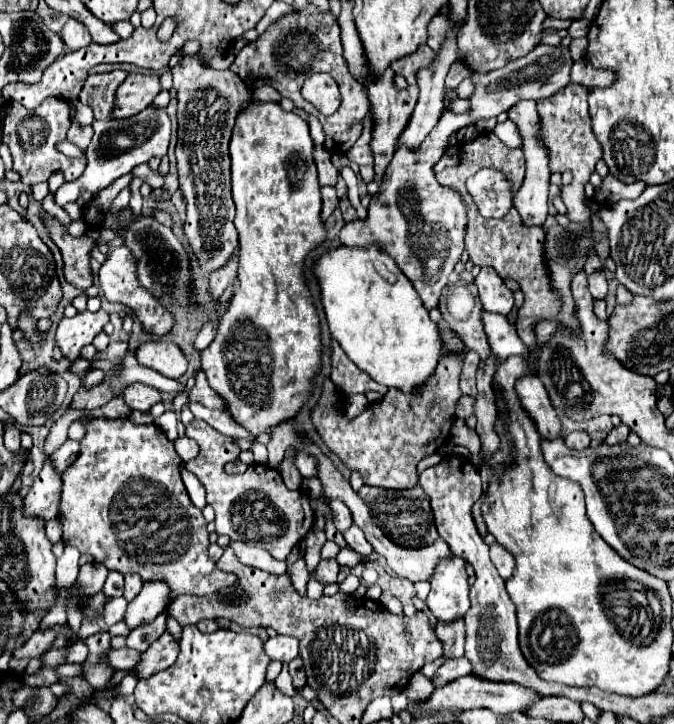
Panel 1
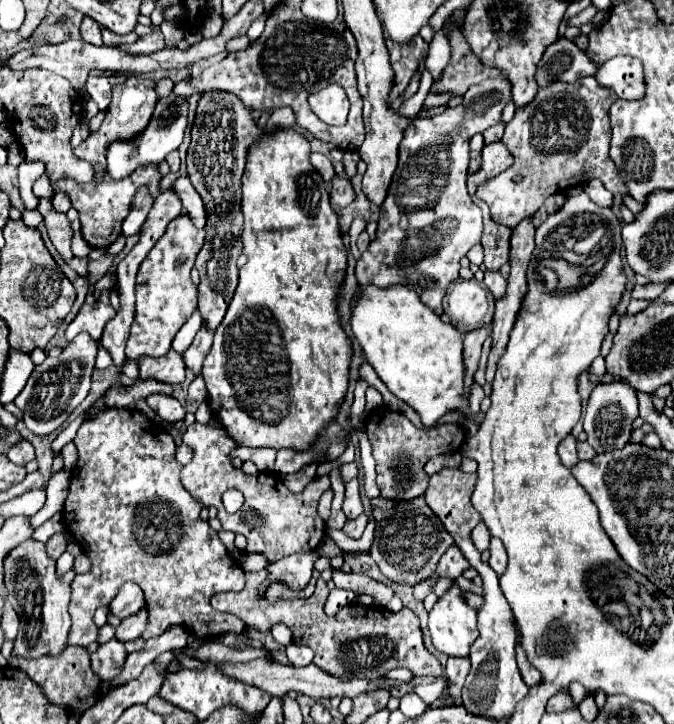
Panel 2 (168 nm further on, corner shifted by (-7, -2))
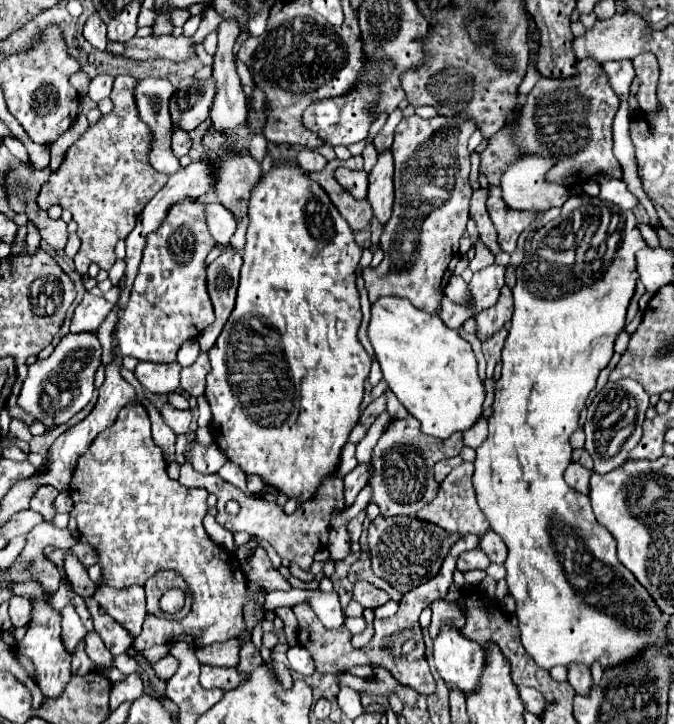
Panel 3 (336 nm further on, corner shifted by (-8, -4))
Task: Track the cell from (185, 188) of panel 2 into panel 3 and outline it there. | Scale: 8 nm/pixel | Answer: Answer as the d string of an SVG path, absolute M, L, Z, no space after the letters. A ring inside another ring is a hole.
M208 202L204 204L204 216L208 230L216 242L228 242L238 226L236 218L218 202Z

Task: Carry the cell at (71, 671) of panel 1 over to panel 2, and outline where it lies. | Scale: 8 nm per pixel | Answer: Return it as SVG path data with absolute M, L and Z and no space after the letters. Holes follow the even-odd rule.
M109 640L91 654L91 668L103 682L111 682L115 676L119 676L125 658L127 658L125 646L119 644L117 640Z

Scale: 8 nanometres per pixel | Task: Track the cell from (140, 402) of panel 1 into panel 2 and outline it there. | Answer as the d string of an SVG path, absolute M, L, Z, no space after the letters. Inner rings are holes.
M151 394L147 398L147 404L169 424L175 424L179 420L185 420L187 410L179 404L177 398L173 396L165 396L165 394Z

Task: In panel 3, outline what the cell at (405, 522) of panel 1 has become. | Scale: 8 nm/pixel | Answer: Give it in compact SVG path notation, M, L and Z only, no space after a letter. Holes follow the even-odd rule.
M378 516L372 520L370 528L368 528L368 542L370 542L370 560L372 560L372 570L376 576L384 578L386 582L390 582L398 592L408 592L414 590L416 586L428 582L430 578L434 578L446 558L446 554L450 552L450 548L454 546L454 542L460 536L456 534L448 534L446 530L442 530L440 526L432 524L432 522L424 522L418 518L410 518L410 516Z

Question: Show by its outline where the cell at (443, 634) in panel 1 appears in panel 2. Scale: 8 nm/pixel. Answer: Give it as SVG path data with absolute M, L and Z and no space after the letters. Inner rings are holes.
M449 658L447 660L445 676L449 680L449 696L453 698L453 706L461 706L461 688L463 688L467 672L469 672L467 658Z

